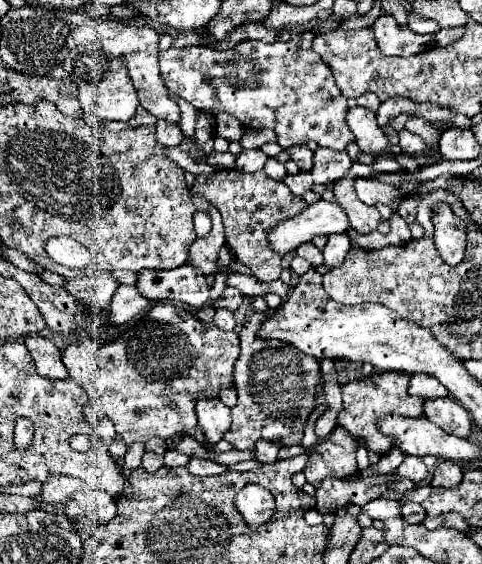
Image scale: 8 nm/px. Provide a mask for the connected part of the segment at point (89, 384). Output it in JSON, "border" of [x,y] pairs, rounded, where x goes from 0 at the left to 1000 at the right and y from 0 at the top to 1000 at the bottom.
{"border":[[[326,541],[297,562],[280,566],[280,573],[272,573],[243,605],[201,612],[197,605],[185,601],[143,612],[131,626],[131,644],[143,658],[143,668],[180,693],[185,718],[205,718],[214,732],[239,750],[243,771],[255,778],[255,785],[272,789],[280,782],[301,785],[313,775],[351,778],[363,768],[388,768],[396,757],[405,757],[409,754],[405,711],[454,700],[459,686],[483,683],[483,647],[492,633],[496,633],[492,590],[459,587],[442,573],[417,576],[400,562],[400,555],[388,551],[384,544]]]}

